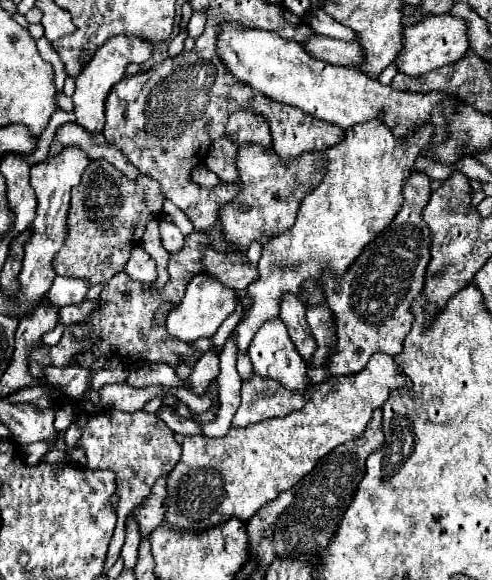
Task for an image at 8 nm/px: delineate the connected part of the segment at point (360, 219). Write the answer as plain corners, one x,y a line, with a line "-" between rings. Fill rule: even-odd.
375,117
375,121
365,121
363,125
355,125
355,129
347,129
343,141
325,151
329,157
327,173
313,193
301,201
295,225
285,233
271,237
271,241
263,245
263,255
257,265
259,279
247,287
253,307
245,315
245,321
235,327
239,353
247,351
253,335
267,319
279,317
279,301
283,293
301,297
301,283
305,279
321,281
325,265
341,277
363,247
395,219
399,205
403,205
403,181
413,171
413,165
423,147
427,147
431,135
433,125
427,125
419,129
415,137
399,141
393,137
391,129

